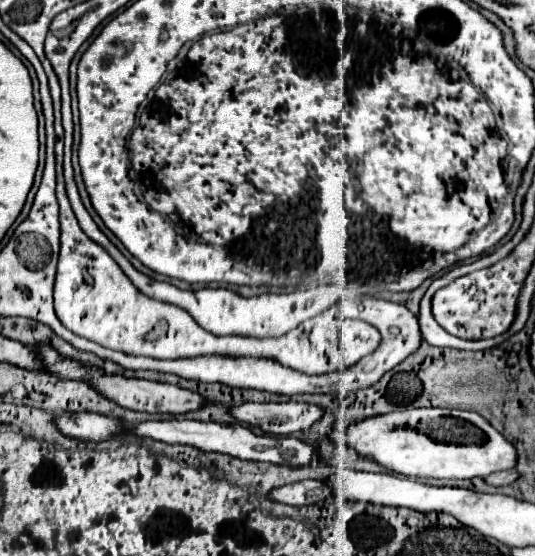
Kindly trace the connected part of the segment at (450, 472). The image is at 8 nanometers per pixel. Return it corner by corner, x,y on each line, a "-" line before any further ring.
408,409
408,411
392,411
386,415
364,419
356,425
346,425
340,421
332,431
332,439
336,443
344,443
356,449
358,455
370,457
380,465
388,467
406,477
434,477
434,479
472,479
472,477
488,477
496,471
514,469
518,463
518,453
512,443
504,439
482,415
474,411
458,411
458,409

